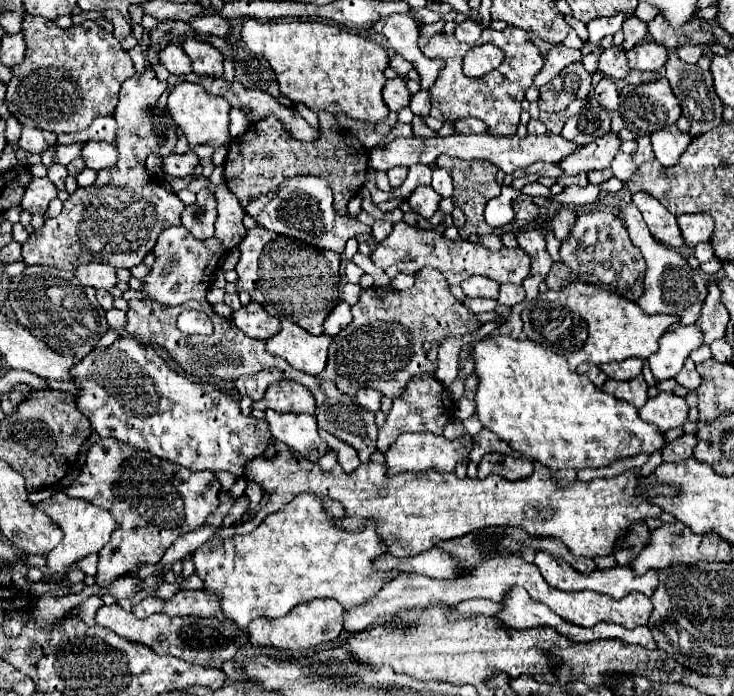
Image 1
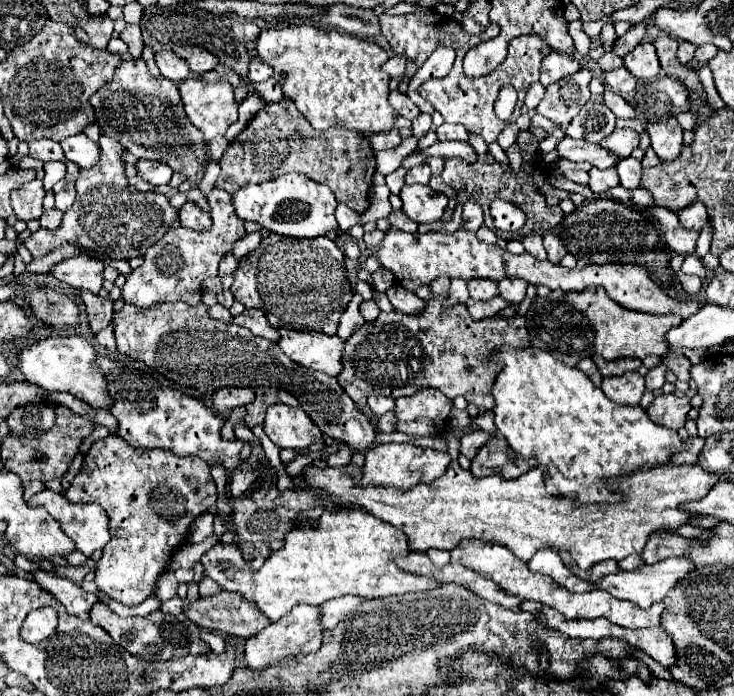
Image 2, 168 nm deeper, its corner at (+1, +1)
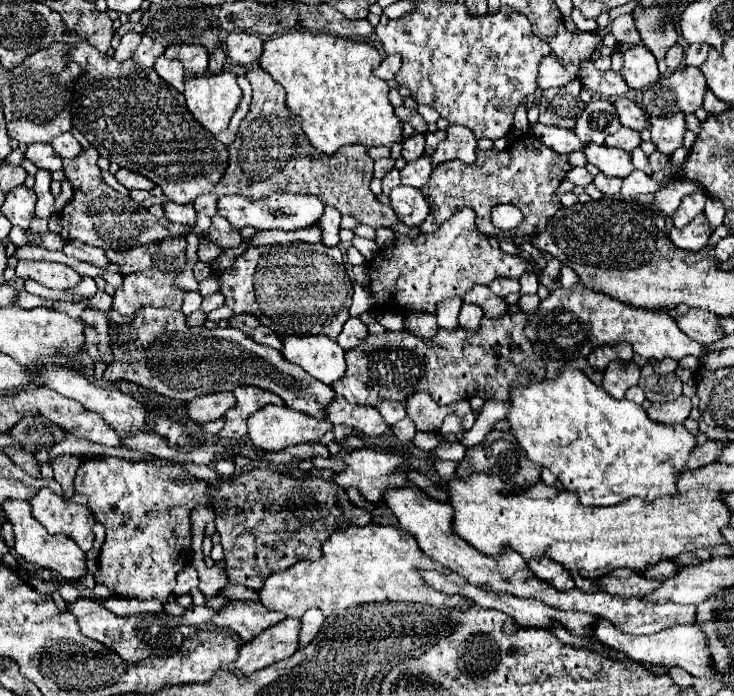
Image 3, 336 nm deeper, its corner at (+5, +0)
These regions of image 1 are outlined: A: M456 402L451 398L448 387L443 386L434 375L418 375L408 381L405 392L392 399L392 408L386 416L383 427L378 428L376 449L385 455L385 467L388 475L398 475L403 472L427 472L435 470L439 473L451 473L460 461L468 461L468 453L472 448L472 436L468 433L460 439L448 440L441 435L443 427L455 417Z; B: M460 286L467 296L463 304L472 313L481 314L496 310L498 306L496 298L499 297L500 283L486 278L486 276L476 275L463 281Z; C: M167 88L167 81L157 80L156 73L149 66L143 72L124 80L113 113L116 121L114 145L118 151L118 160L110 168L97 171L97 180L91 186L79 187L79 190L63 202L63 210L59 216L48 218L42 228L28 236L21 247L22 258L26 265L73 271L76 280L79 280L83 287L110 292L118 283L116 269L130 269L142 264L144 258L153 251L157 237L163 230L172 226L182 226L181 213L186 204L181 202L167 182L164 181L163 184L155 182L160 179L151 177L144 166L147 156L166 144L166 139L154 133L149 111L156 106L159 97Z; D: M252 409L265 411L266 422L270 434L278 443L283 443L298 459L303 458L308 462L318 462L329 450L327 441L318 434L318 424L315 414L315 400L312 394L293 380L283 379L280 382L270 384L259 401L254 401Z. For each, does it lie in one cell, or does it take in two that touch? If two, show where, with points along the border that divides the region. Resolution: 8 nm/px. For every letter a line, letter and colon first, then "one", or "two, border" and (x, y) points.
A: two, border (440, 435), (405, 432), (383, 452)
B: two, border (467, 298), (488, 297), (495, 299)
C: two, border (115, 269), (109, 263), (93, 260), (81, 263), (73, 271)
D: two, border (265, 411), (270, 408), (280, 412), (305, 412), (313, 415)

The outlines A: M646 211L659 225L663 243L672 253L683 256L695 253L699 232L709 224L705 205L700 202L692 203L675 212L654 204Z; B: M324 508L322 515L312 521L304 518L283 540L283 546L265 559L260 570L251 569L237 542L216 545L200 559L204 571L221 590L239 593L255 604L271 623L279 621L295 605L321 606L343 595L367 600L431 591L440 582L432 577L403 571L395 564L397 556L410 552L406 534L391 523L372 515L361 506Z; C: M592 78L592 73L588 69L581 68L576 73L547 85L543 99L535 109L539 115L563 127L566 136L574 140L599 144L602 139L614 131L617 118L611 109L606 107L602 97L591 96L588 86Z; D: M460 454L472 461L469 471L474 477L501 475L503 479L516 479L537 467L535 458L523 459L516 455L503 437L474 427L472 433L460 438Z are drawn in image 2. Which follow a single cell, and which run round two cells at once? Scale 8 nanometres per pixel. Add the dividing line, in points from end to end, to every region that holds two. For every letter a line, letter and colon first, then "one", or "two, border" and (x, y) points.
A: two, border (677, 212), (678, 221), (686, 229), (693, 229), (698, 232)
B: one
C: two, border (592, 97), (571, 119), (565, 129)
D: two, border (495, 436), (491, 437), (477, 451), (472, 460)

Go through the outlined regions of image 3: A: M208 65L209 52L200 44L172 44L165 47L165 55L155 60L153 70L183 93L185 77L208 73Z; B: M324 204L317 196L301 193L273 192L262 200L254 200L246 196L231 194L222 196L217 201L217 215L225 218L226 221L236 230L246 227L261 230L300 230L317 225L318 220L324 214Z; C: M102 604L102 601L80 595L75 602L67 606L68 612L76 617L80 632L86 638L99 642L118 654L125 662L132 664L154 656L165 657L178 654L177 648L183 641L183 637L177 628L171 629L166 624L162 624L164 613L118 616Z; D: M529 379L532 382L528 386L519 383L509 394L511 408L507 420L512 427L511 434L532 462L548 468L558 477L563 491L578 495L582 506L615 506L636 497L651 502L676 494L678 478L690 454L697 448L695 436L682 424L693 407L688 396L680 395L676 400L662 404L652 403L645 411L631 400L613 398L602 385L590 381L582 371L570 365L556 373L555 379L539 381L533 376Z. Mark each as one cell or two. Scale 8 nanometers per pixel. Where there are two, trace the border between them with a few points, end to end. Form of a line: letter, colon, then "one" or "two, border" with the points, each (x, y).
A: two, border (164, 55), (177, 59), (186, 75)
B: one
C: one
D: two, border (646, 411), (647, 415), (656, 421), (662, 423), (681, 423)

